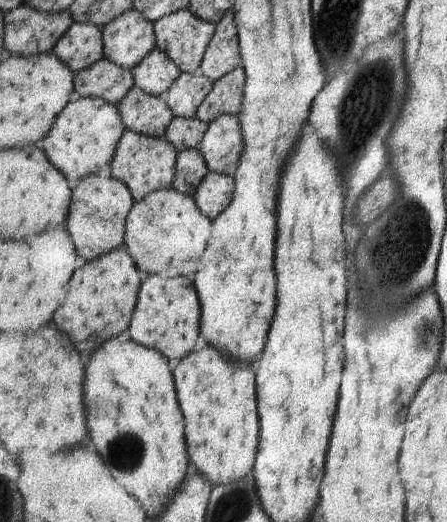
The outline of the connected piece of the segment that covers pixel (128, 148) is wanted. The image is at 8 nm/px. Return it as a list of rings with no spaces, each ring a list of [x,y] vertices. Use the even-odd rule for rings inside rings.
[[[126,130],[126,133],[119,140],[118,149],[107,173],[117,180],[123,180],[130,187],[134,199],[140,202],[151,192],[173,187],[178,152],[176,147],[166,138],[156,138]]]

